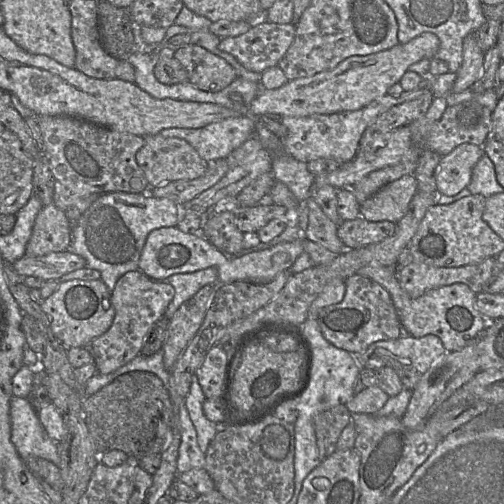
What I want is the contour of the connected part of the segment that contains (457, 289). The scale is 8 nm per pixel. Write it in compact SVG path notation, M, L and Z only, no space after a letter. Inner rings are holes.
M364 266L356 274L376 281L389 293L405 334L415 338L428 334L436 335L442 341L446 352L458 351L465 347L484 332L488 323L475 307L476 294L465 284L442 286L412 298L401 287L394 267Z

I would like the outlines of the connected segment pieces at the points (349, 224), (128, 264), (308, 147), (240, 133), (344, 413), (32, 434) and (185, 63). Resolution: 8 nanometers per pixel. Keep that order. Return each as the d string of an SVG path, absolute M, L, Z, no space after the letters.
M359 216L343 221L337 228L337 235L346 249L356 249L378 243L392 236L396 223L390 221L369 222Z
M103 193L71 227L69 251L82 256L86 267L96 269L109 291L129 271L139 270L139 260L149 233L162 227L176 227L183 218L182 206L150 194Z
M430 74L424 75L420 85L416 89L404 91L398 97L386 94L360 110L309 117L281 117L279 121L286 128L286 135L280 138L282 148L286 154L305 163L319 158L334 159L339 164L349 162L357 154L360 140L365 130L382 113L393 106L417 99L426 92L431 91L431 77Z
M236 116L203 128L169 128L159 133L165 138L187 141L207 162L227 157L254 136L255 122L248 116Z
M340 404L317 414L313 420L317 456L325 460L336 450L337 441L343 429L351 422L351 414L345 404Z
M13 396L10 401L11 441L21 459L35 457L59 464L58 444L44 431L38 418L36 408L30 399Z
M198 45L176 49L173 58L185 68L187 82L201 91L219 92L237 79L224 59Z

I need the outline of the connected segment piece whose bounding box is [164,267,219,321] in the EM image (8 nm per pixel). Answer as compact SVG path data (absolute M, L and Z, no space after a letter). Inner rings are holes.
M208 267L191 273L179 273L164 279L175 289L175 294L170 302L165 315L171 320L177 309L188 299L194 296L206 285L216 285L218 281L217 268Z

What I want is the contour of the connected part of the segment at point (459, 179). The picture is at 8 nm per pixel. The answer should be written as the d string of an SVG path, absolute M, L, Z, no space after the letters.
M463 143L442 156L437 169L437 192L454 196L470 183L472 169L484 155L484 148Z

